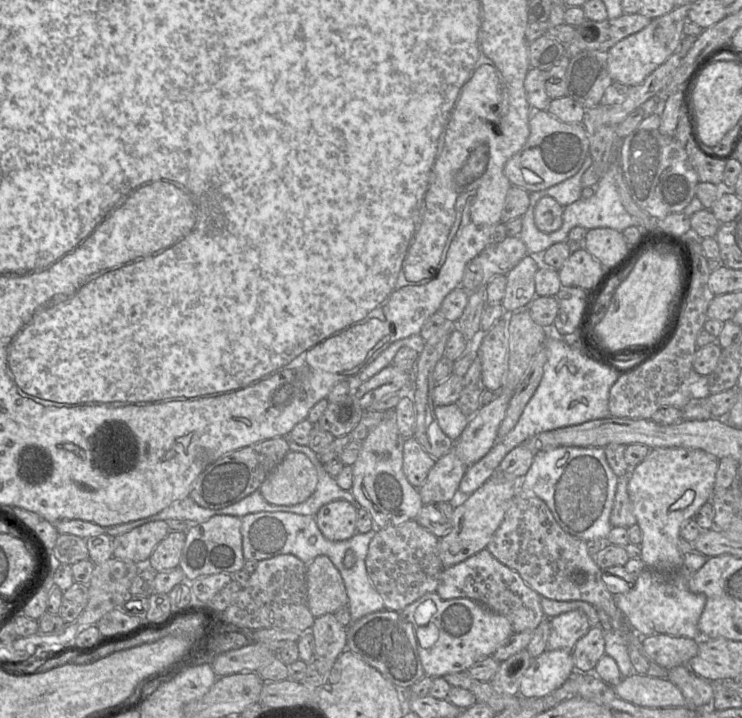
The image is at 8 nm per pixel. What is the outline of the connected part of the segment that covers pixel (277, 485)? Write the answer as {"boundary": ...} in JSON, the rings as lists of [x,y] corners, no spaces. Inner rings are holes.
{"boundary":[[[289,451],[260,486],[264,499],[274,505],[292,506],[305,502],[318,483],[316,467],[302,452]]]}

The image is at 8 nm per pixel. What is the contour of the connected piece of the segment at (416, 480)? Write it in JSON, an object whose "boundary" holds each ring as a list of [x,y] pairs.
{"boundary":[[[415,437],[406,438],[403,447],[403,471],[409,483],[419,489],[436,459],[429,455]]]}

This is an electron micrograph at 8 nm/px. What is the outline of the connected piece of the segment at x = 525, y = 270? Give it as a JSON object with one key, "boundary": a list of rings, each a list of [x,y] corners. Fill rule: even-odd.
{"boundary":[[[527,254],[506,275],[506,289],[502,306],[507,312],[527,309],[536,297],[535,274],[542,266],[540,258]]]}

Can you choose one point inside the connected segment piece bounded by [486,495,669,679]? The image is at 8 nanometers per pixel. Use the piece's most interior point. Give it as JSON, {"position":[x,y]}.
{"position":[555,564]}

